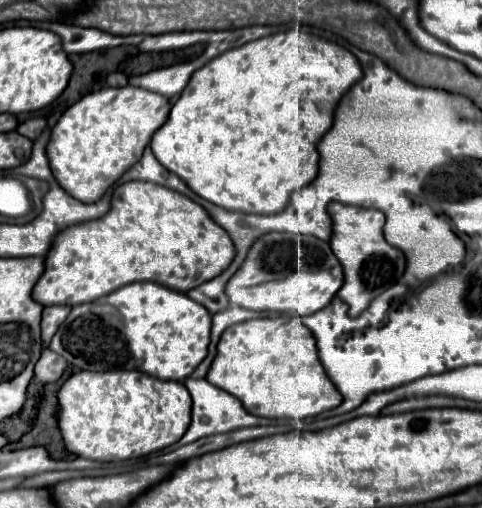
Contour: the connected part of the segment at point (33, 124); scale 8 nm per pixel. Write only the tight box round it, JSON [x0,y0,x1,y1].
[16,118,46,140]

